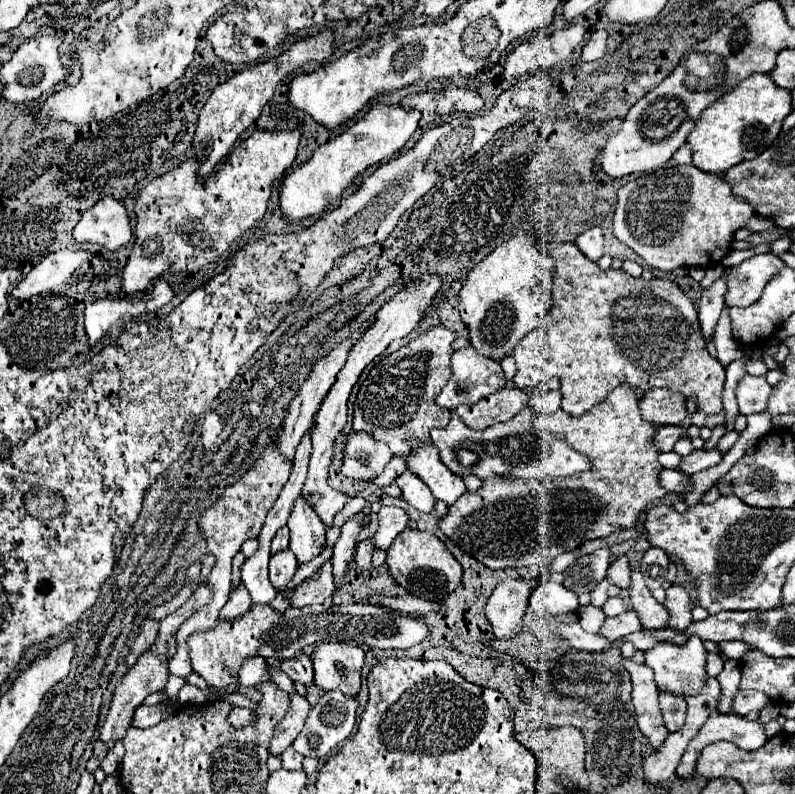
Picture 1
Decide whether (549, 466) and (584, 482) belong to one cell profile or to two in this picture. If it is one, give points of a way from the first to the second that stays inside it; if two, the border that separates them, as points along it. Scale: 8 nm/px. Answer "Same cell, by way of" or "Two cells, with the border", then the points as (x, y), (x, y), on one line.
Two cells, with the border (524, 478), (544, 480), (545, 478), (575, 475), (590, 469), (590, 459), (583, 456), (583, 453), (578, 453), (578, 451), (570, 446)

